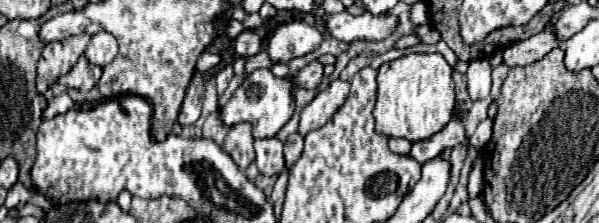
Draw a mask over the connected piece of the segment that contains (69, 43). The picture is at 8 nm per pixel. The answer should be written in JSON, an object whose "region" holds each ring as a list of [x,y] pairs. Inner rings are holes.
{"region":[[[83,33],[83,35],[67,37],[63,41],[53,41],[45,45],[41,59],[39,59],[39,67],[37,67],[37,91],[39,93],[45,93],[53,83],[57,83],[61,75],[69,73],[69,69],[77,63],[81,53],[85,53],[89,39],[91,37]]]}

